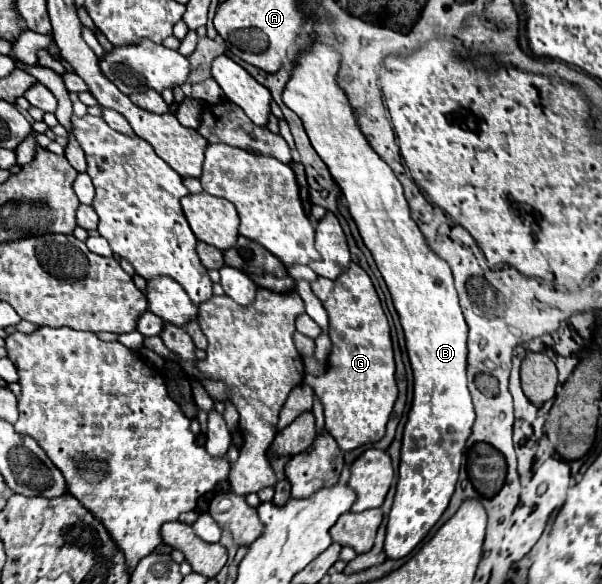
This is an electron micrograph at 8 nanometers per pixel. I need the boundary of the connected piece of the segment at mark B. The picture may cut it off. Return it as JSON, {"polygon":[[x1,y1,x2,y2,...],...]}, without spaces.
{"polygon":[[320,44,308,48,298,56,282,100,302,118,314,150,340,186,364,244,370,248,392,292,406,334,414,370,414,400,404,428,396,496,384,542,388,558,404,558,444,514,454,494,464,444,476,418,466,380,468,326,458,304,450,266,428,248,420,228,410,218,402,184,362,136,352,106,334,80,338,64,340,56,332,48]]}

